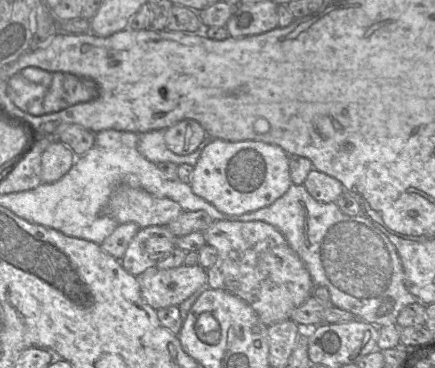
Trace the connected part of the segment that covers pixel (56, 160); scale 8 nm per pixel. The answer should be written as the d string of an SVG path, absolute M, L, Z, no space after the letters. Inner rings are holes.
M54 140L41 157L42 183L61 179L73 166L77 156L59 140Z

